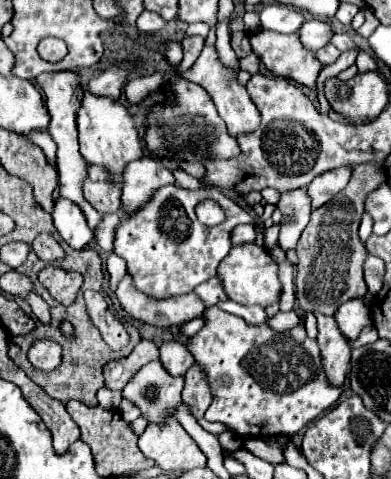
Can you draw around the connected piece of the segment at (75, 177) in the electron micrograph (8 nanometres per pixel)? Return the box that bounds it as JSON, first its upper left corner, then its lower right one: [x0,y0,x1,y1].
[34,71,102,231]

